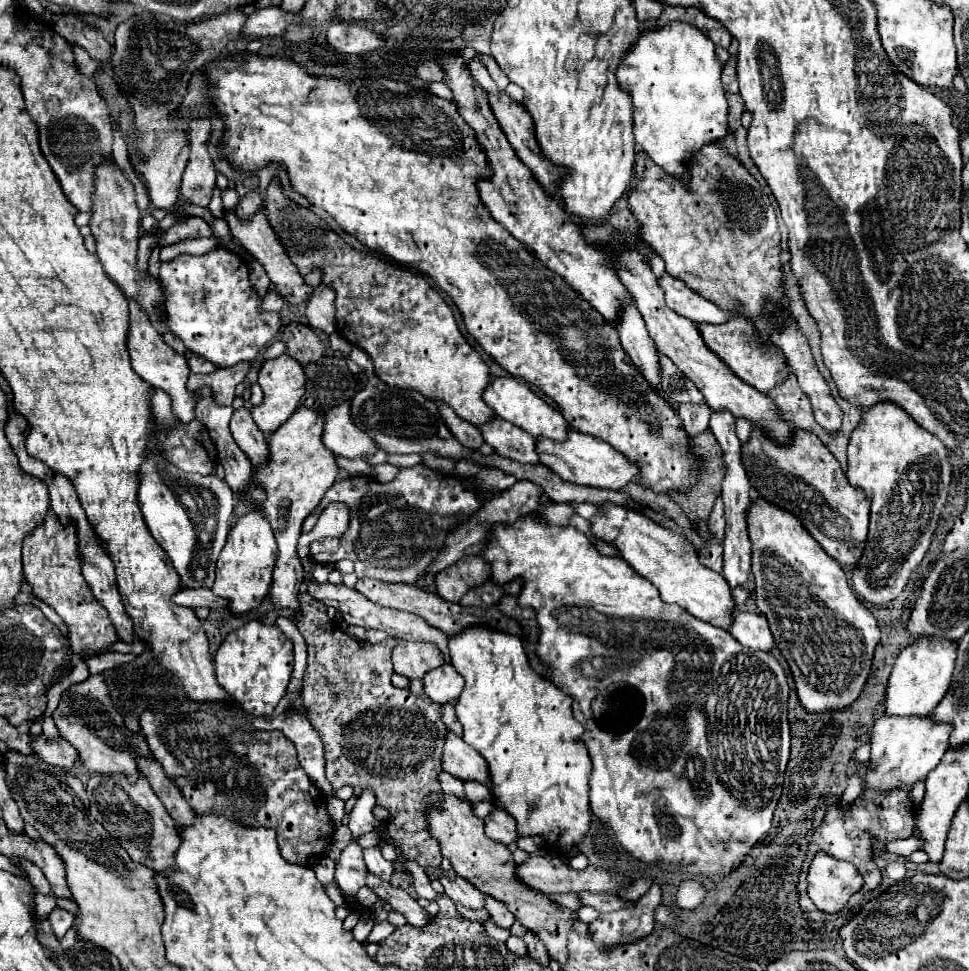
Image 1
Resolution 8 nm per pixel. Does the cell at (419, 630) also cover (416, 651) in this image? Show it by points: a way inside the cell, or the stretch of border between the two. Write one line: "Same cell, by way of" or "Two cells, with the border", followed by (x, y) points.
Two cells, with the border (399, 639), (415, 642), (430, 642), (431, 644), (434, 644), (440, 651), (442, 651), (446, 663)

